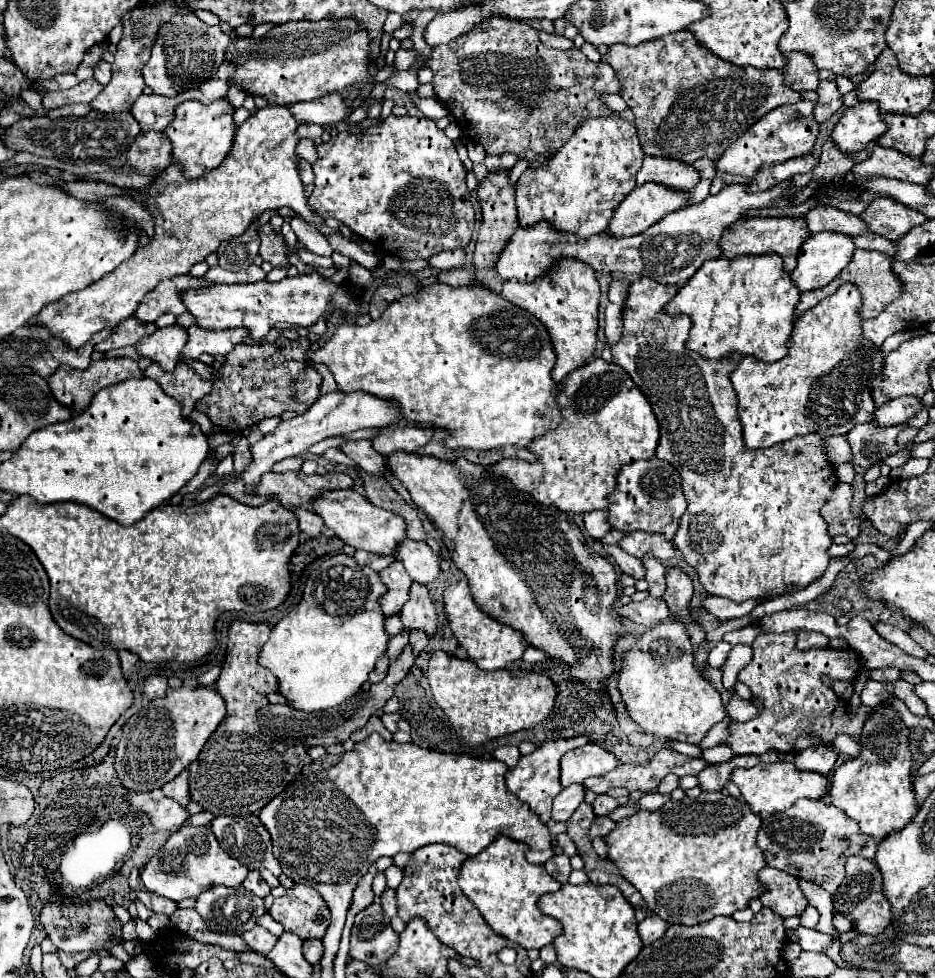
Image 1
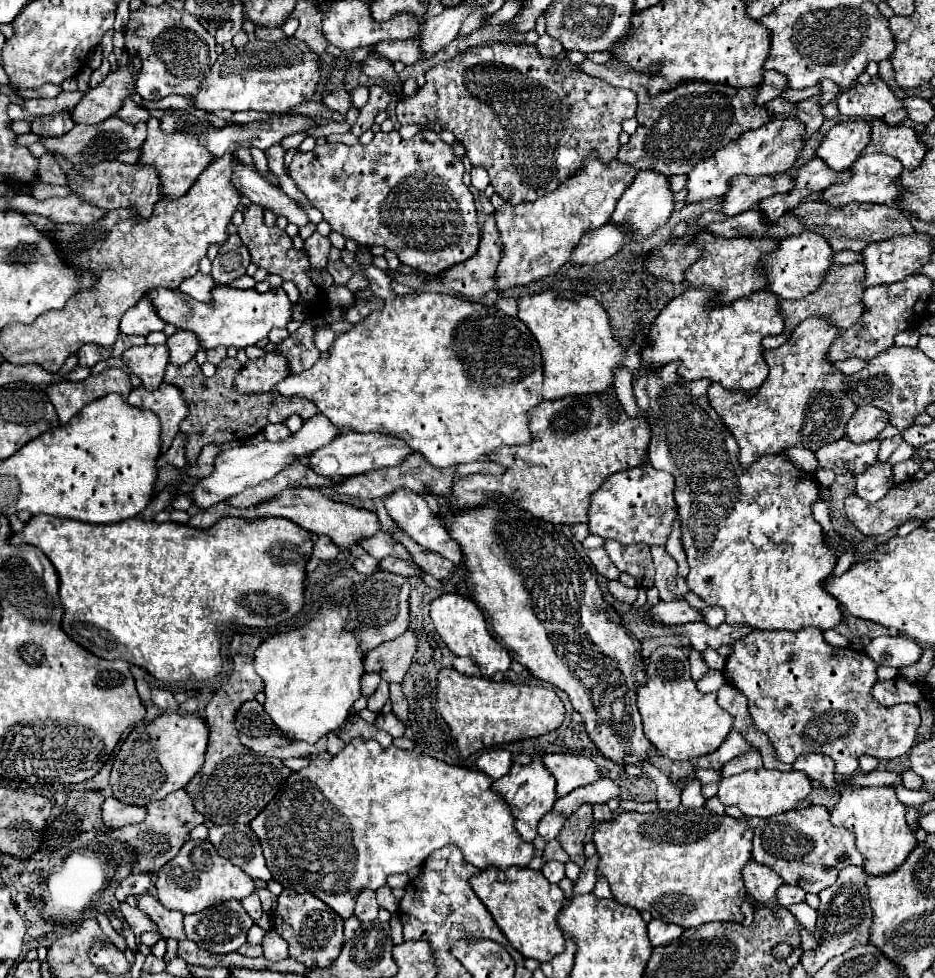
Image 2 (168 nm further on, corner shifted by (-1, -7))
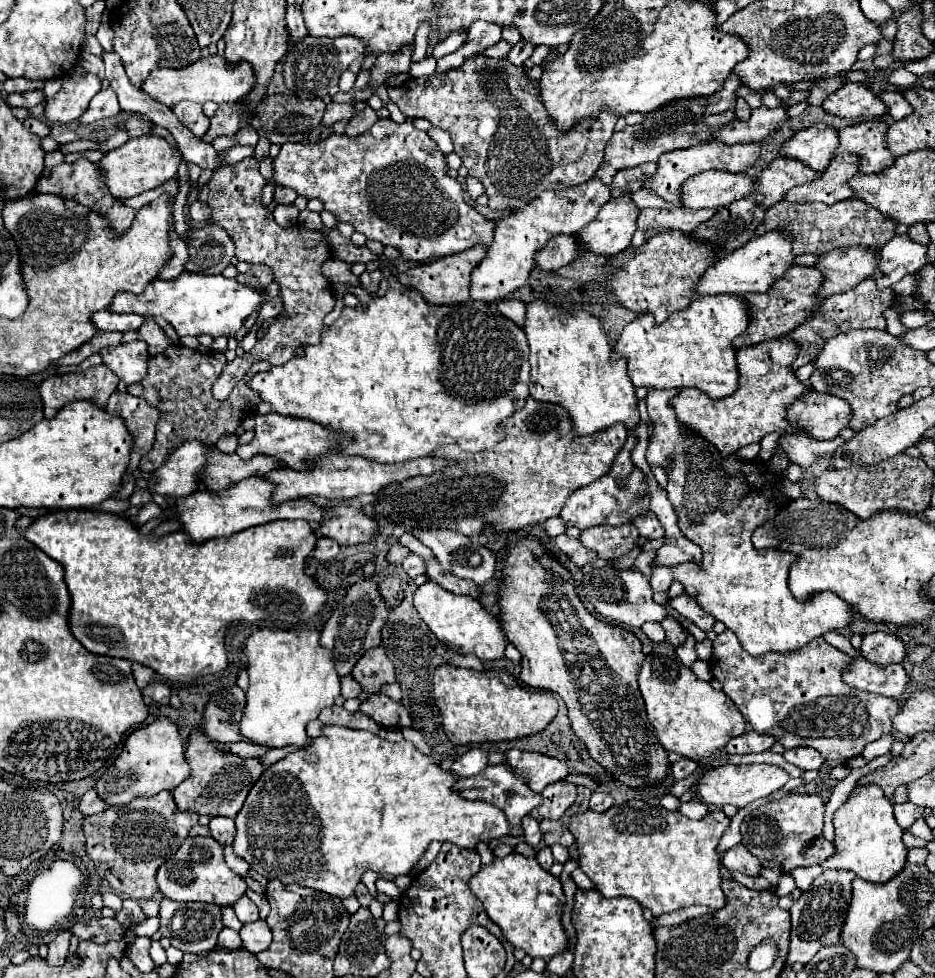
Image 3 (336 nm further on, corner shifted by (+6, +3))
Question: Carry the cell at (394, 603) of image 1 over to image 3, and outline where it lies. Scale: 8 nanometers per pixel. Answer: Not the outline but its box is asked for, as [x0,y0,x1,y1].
[320,579,388,677]

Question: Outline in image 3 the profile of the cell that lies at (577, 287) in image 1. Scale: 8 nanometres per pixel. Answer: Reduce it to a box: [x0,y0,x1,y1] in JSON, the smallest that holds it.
[524,301,638,483]

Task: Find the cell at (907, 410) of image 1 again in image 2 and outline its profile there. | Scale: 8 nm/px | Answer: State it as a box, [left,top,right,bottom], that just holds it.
[845,405,889,443]

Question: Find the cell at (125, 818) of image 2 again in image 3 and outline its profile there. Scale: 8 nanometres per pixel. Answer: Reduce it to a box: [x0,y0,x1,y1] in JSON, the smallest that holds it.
[78,789,108,815]

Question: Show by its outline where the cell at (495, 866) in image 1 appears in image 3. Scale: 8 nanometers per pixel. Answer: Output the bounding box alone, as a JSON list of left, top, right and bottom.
[468,853,568,959]

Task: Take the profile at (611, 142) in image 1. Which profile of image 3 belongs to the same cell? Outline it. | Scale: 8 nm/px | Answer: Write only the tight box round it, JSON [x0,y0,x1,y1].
[470,177,610,301]

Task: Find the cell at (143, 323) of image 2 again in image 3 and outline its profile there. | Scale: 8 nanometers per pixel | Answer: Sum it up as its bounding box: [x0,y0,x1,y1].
[92,311,144,331]

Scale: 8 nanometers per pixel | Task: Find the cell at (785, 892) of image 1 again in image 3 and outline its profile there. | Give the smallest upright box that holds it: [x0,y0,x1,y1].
[722,845,762,877]

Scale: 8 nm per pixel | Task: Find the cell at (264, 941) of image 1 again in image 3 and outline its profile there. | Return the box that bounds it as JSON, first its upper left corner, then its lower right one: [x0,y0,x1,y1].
[218,929,242,949]

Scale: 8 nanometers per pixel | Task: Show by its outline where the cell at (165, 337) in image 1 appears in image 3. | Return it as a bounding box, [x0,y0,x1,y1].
[100,341,148,385]

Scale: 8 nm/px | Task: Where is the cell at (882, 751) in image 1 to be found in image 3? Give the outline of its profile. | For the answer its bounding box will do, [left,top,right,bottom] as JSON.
[792,785,908,891]

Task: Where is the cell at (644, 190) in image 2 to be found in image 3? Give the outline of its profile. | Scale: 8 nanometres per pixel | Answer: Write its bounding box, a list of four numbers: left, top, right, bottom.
[576,195,638,255]

